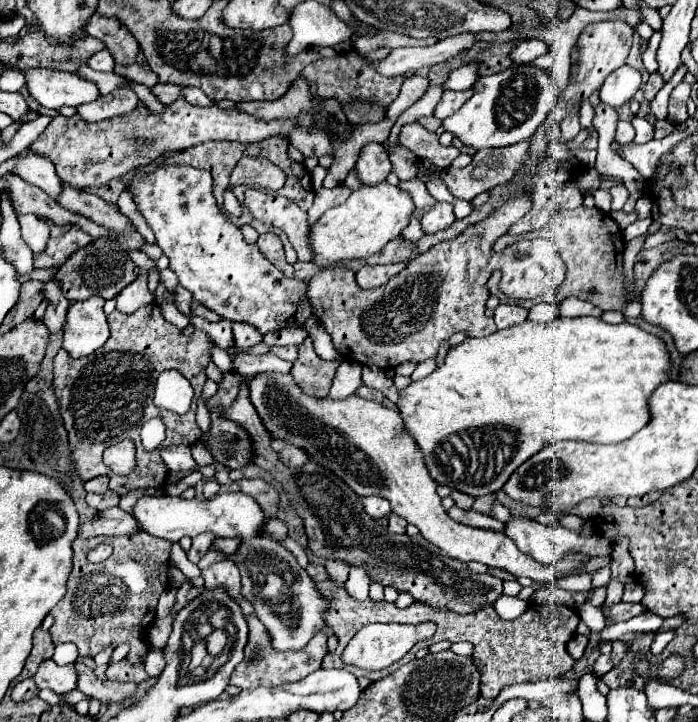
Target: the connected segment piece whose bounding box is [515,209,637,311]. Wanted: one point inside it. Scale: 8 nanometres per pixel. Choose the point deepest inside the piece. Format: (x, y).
(591, 245)

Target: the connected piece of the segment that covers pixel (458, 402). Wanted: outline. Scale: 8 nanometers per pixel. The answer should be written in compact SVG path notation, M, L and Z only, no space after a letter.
M557 317L549 323L533 323L527 319L521 325L495 331L481 339L467 337L465 341L461 341L457 347L453 347L447 353L443 367L437 367L429 377L421 381L413 381L405 391L401 391L401 399L397 407L401 411L401 417L407 429L411 431L411 435L415 437L415 441L425 453L425 463L431 471L431 477L441 485L449 485L451 489L459 489L467 495L479 497L479 495L489 495L499 491L521 463L525 463L529 457L533 457L537 451L541 451L543 447L551 443L557 443L563 439L581 439L591 443L619 443L635 435L639 429L643 429L651 421L649 397L661 383L671 379L671 367L673 363L671 363L667 345L657 335L643 331L641 327L633 323L625 321L619 325L609 325L599 317Z

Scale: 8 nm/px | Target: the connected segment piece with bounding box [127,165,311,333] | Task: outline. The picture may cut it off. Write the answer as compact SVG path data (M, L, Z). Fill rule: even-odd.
M159 165L149 173L135 173L127 185L139 213L153 229L157 245L169 257L169 269L177 273L179 283L193 293L193 299L229 321L245 321L255 325L261 333L277 331L283 327L301 327L311 315L307 299L307 285L295 277L285 277L269 259L265 259L257 245L243 241L241 231L225 219L219 211L213 191L211 173L189 165Z

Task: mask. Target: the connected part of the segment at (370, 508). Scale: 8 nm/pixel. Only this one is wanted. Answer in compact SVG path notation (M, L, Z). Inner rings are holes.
M375 495L361 497L361 503L371 517L385 517L391 513L391 507L389 507L387 499L383 499L383 497L375 497Z

